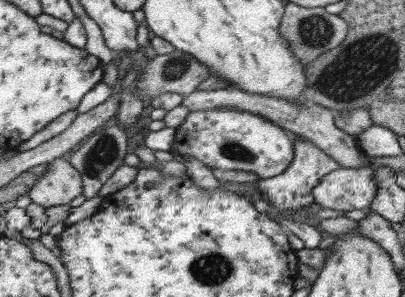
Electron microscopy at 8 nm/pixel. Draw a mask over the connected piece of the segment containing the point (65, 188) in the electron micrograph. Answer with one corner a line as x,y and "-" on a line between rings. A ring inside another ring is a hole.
54,158
54,161
47,163
44,173
27,196
45,210
49,206
66,204
81,193
81,177
76,169
64,158

